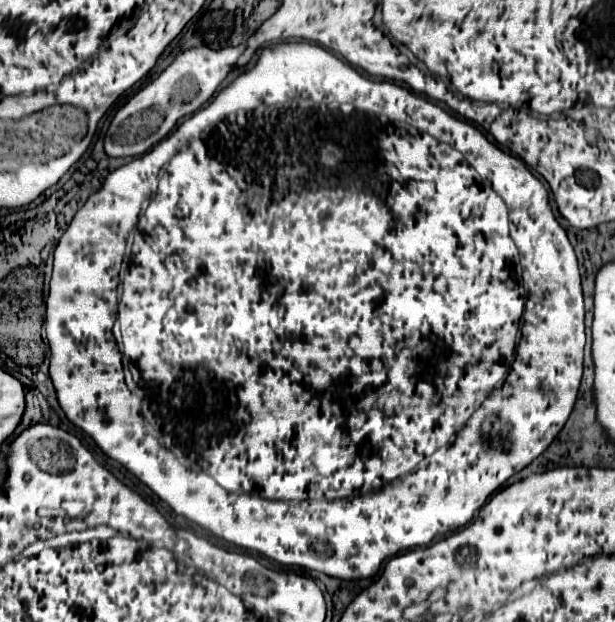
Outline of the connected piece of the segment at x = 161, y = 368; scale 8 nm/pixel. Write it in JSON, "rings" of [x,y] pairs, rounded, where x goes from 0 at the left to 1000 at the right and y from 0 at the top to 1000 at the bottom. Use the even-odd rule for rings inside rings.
{"rings":[[[457,68],[457,71],[431,74],[424,80],[415,106],[395,113],[369,141],[363,141],[353,151],[353,158],[343,167],[337,167],[330,177],[320,177],[311,190],[298,193],[285,206],[285,212],[278,212],[272,222],[265,222],[249,241],[242,241],[239,248],[233,248],[226,254],[216,254],[213,260],[200,264],[190,273],[184,273],[171,286],[167,299],[154,312],[148,312],[145,322],[128,334],[128,341],[115,354],[112,367],[99,379],[99,386],[96,386],[96,392],[89,399],[86,441],[83,441],[80,473],[76,473],[76,489],[73,492],[76,492],[76,502],[73,502],[73,534],[76,534],[76,550],[80,550],[80,605],[86,611],[96,653],[106,662],[106,669],[122,685],[128,685],[132,691],[138,691],[177,736],[190,740],[213,762],[220,762],[233,778],[239,778],[265,807],[272,807],[281,817],[285,826],[301,830],[304,836],[324,842],[327,849],[346,855],[350,862],[356,862],[356,865],[363,865],[369,871],[379,871],[379,875],[385,875],[392,881],[418,884],[418,887],[431,891],[434,897],[450,900],[454,907],[486,910],[498,918],[528,920],[528,923],[554,929],[554,932],[600,929],[600,926],[613,923],[616,913],[620,913],[620,907],[629,897],[642,894],[646,887],[665,884],[665,881],[694,878],[704,865],[730,859],[730,855],[756,846],[759,839],[766,839],[766,833],[789,810],[789,804],[818,775],[824,775],[837,759],[850,756],[880,727],[886,727],[889,717],[899,711],[899,704],[909,698],[909,691],[915,688],[915,682],[922,678],[922,672],[928,666],[928,659],[915,662],[915,656],[932,656],[950,590],[953,526],[948,521],[951,498],[948,498],[941,424],[938,424],[932,395],[928,395],[919,370],[909,363],[909,357],[902,354],[902,347],[896,341],[886,299],[860,277],[860,270],[854,267],[854,260],[844,257],[834,248],[818,244],[815,238],[808,238],[805,232],[798,232],[776,206],[769,206],[766,199],[759,199],[759,196],[753,196],[753,193],[746,193],[746,190],[740,190],[733,183],[727,183],[724,177],[717,177],[709,166],[698,159],[675,154],[662,141],[652,141],[652,138],[646,138],[639,132],[607,132],[607,129],[587,122],[574,106],[567,106],[554,93],[541,90],[538,84],[532,84],[528,77],[522,77],[519,71],[506,71],[506,68]],[[213,370],[220,373],[216,395],[213,395],[213,421],[210,421],[207,441],[203,441],[198,450],[200,471],[192,486],[190,457],[193,457],[193,434],[197,434],[197,421],[203,415],[207,383],[210,383]],[[187,505],[192,506],[195,521],[200,569],[213,576],[213,582],[220,588],[213,595],[220,601],[216,611],[220,611],[220,617],[226,624],[233,624],[236,637],[216,637],[210,630],[207,617],[203,617],[197,569],[193,569],[190,550],[187,550],[184,534],[180,534],[184,518],[187,518]],[[567,563],[574,566],[574,640],[564,640],[567,630],[561,627],[561,633],[558,633],[558,624],[554,624],[558,621],[554,617],[554,605],[564,598],[564,579],[561,579],[561,572],[564,572]],[[883,569],[899,569],[899,572],[893,572],[893,579],[896,579],[893,588],[883,588]],[[807,675],[821,677],[831,685],[833,704],[828,707],[828,712],[826,706],[810,707],[805,704],[802,717],[797,719],[795,691]]]}

